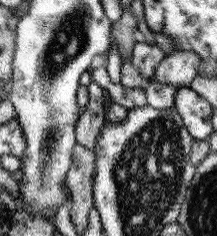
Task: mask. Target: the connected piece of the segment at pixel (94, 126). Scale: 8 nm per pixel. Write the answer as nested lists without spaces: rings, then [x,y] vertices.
[[[91,76],[91,82],[87,87],[89,104],[82,115],[79,115],[75,127],[77,144],[92,151],[94,151],[96,139],[106,122],[106,100],[102,95],[102,90],[103,88],[95,83]]]

